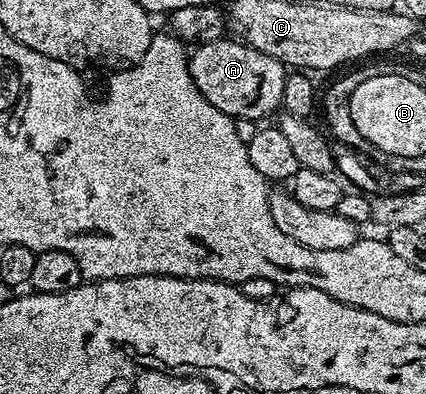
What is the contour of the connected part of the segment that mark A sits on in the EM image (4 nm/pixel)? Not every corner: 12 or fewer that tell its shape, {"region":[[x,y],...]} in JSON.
{"region":[[225,36],[188,77],[220,115],[255,123],[284,101],[286,67]]}

